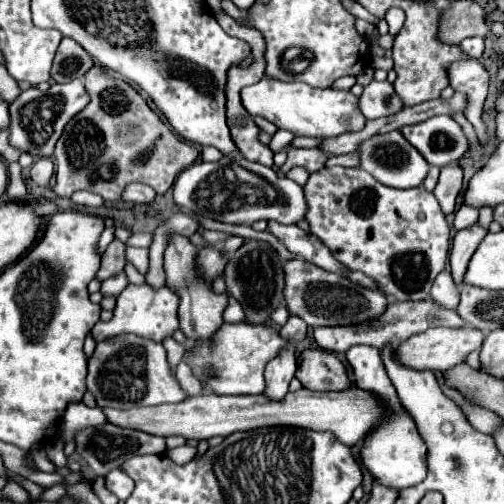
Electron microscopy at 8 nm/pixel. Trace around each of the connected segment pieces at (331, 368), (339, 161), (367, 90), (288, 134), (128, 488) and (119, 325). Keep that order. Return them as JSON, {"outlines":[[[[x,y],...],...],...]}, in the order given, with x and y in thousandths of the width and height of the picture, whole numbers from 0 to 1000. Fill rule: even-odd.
{"outlines":[[[[643,692],[599,696],[587,752],[619,776],[687,776],[698,768],[679,716]]],[[[702,300],[702,304],[694,304],[694,308],[667,308],[663,315],[655,315],[651,319],[651,327],[683,327],[683,331],[714,331],[714,323],[710,323],[710,300]]],[[[738,161],[722,173],[722,185],[710,200],[710,212],[726,236],[750,236],[754,228],[770,232],[790,224],[802,208],[786,188],[778,165],[770,161]]],[[[552,256],[540,272],[540,284],[536,284],[536,296],[548,304],[548,300],[560,300],[571,284],[579,284],[583,276],[583,264],[579,260],[567,260],[567,256]]],[[[234,927],[210,942],[210,970],[250,994],[266,974],[266,954],[242,935],[242,927]]],[[[254,565],[230,597],[226,629],[214,641],[190,641],[187,653],[183,653],[183,669],[194,681],[202,673],[218,673],[218,669],[230,669],[230,665],[266,661],[266,665],[286,669],[286,673],[321,677],[325,669],[341,665],[353,653],[349,617],[353,617],[353,585],[341,573],[333,573],[333,569],[302,573],[294,565],[282,565],[282,569]]]]}

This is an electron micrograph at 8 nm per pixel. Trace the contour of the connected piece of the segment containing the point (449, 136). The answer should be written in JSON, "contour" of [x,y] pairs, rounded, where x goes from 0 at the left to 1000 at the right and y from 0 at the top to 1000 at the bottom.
{"contour":[[[869,228],[841,244],[798,252],[794,264],[861,331],[881,331],[929,300],[917,252],[889,228]]]}

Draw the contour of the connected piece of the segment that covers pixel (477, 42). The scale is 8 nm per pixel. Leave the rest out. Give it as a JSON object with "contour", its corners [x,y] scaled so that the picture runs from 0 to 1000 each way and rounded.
{"contour":[[[929,73],[929,77],[921,77],[921,81],[913,85],[913,93],[917,93],[929,109],[937,109],[940,117],[952,117],[956,105],[960,105],[960,77],[956,77],[956,73]]]}

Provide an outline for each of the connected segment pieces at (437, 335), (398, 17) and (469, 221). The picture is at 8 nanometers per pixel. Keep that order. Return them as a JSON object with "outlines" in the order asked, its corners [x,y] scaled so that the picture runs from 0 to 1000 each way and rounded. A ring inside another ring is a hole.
{"outlines":[[[[861,649],[841,661],[817,665],[810,677],[790,685],[790,716],[798,724],[813,724],[821,732],[853,732],[853,736],[889,736],[893,728],[917,724],[925,704],[956,688],[956,673],[964,665],[940,649]]],[[[774,18],[762,38],[774,50],[774,69],[786,69],[798,58],[798,50],[802,50],[802,22],[798,18]]],[[[921,407],[921,411],[913,411],[913,415],[905,419],[901,450],[905,450],[905,454],[925,454],[925,450],[940,446],[944,438],[948,438],[948,415]]]]}

